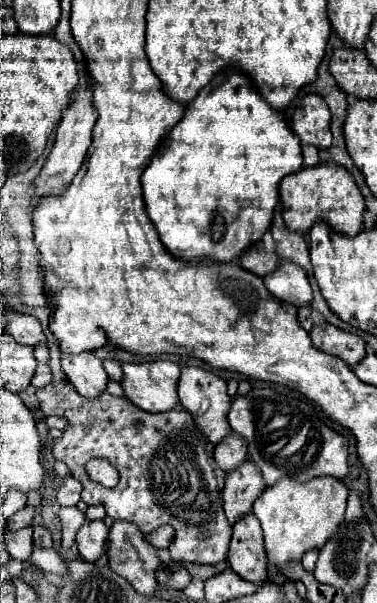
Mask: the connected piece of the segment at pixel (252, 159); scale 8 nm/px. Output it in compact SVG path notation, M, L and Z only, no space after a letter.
M221 71L203 87L195 101L187 105L185 117L167 137L167 147L157 147L143 177L143 197L165 249L181 261L231 263L253 243L259 243L269 229L275 205L279 203L279 183L283 177L303 167L301 143L279 111L273 111L255 85L237 71Z

